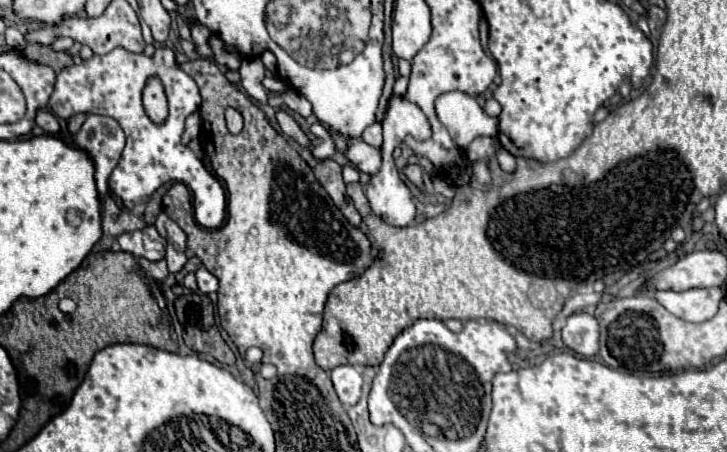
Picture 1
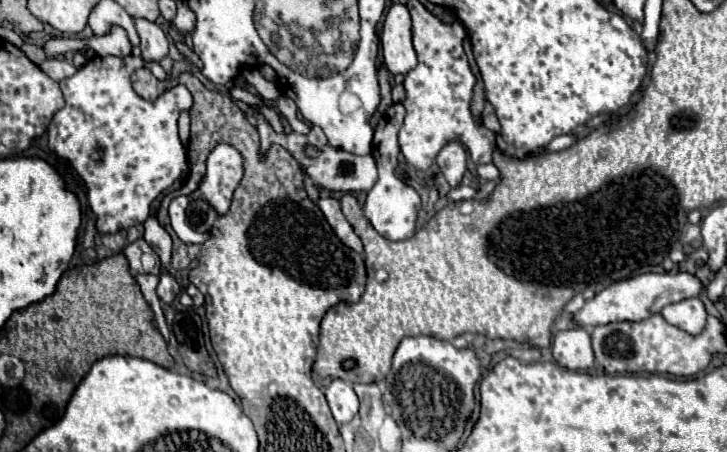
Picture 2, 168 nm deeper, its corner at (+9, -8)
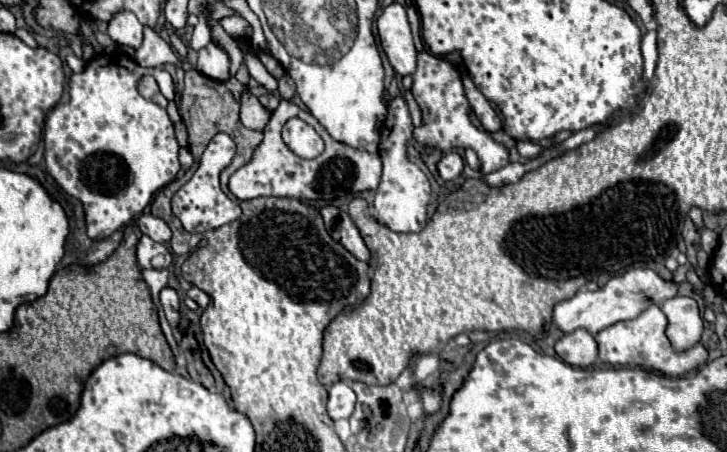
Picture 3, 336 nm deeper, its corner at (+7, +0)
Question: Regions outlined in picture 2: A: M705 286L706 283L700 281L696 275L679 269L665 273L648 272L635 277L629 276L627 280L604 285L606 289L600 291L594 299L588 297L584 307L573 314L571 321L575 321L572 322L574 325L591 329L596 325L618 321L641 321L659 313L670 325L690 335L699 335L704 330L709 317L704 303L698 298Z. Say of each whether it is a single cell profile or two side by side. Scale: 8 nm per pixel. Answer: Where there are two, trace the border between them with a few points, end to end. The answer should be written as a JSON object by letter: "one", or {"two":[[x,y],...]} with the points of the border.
{"A":{"two":[[697,297],[683,298],[666,304],[658,312]]}}

